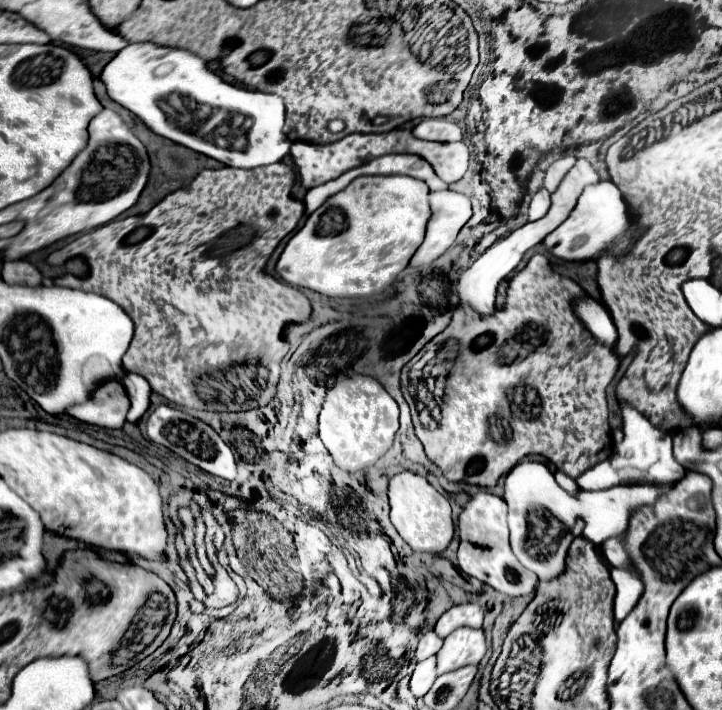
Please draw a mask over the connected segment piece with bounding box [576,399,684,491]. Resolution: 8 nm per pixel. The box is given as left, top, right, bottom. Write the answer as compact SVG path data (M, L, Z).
M620 401L622 411L622 433L624 439L614 445L614 453L598 463L596 467L588 469L576 481L584 491L598 491L614 485L624 483L654 483L654 481L680 481L684 477L684 467L676 463L672 457L672 437L658 427L654 427L640 411L636 411L628 401Z

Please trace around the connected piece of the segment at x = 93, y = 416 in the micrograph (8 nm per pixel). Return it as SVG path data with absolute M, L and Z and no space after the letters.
M106 381L90 395L86 403L68 409L68 415L106 429L120 429L126 421L128 409L130 399L126 389L118 381Z

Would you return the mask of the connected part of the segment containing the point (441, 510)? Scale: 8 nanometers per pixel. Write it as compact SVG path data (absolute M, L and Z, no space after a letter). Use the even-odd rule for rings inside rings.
M402 471L390 479L388 485L390 501L390 521L400 533L400 537L412 547L412 551L442 553L454 537L452 509L444 495L440 495L422 475L412 471Z

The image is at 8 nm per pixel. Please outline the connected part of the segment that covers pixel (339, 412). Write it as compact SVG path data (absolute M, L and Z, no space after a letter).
M354 375L328 389L320 411L320 439L340 469L360 471L374 465L392 447L396 431L398 405L374 377Z

